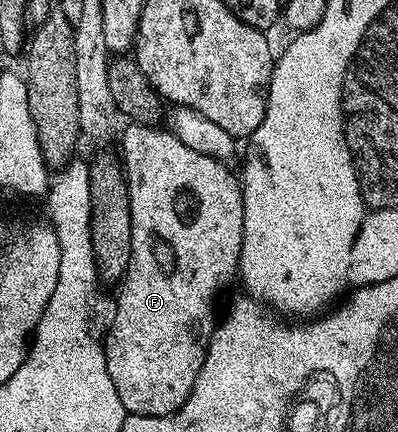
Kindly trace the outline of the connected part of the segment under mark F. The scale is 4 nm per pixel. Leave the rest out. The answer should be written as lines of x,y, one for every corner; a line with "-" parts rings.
135,122
127,125
129,128
120,136
120,156
124,177
128,185
128,205
132,219
132,253
128,268
124,271
124,278
119,285
120,297
116,300
116,313
112,316
112,325
108,328
108,336
103,337
104,357
106,370
110,370
110,382
114,382
114,390
118,390
118,398
122,398
125,413
137,416
169,416
177,412
192,393
194,382
202,370
204,355
208,349
208,341
214,331
212,311
216,308
216,295
223,284
228,284
237,275
240,266
240,251
244,237
244,194
239,179
232,177
232,172
227,163
218,161
214,157
200,154
190,150
186,142
178,142
174,133
160,126
149,126

